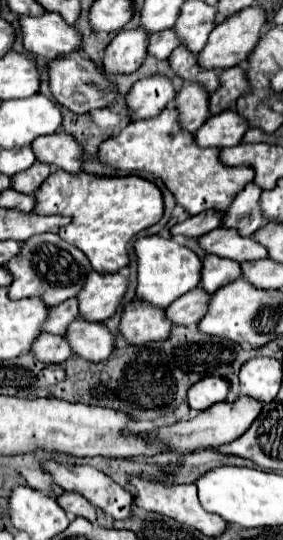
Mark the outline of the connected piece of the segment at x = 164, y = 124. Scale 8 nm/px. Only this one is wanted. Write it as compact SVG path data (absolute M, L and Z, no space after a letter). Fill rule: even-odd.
M165 108L151 120L129 122L129 126L123 128L119 136L109 138L99 146L99 160L107 166L113 166L115 170L145 170L155 178L161 178L161 182L173 194L175 202L183 206L189 216L205 210L225 212L233 200L233 194L241 192L245 184L253 182L255 176L255 172L247 166L223 166L219 162L217 148L199 148L193 144L193 134L179 126L177 110L173 108Z

